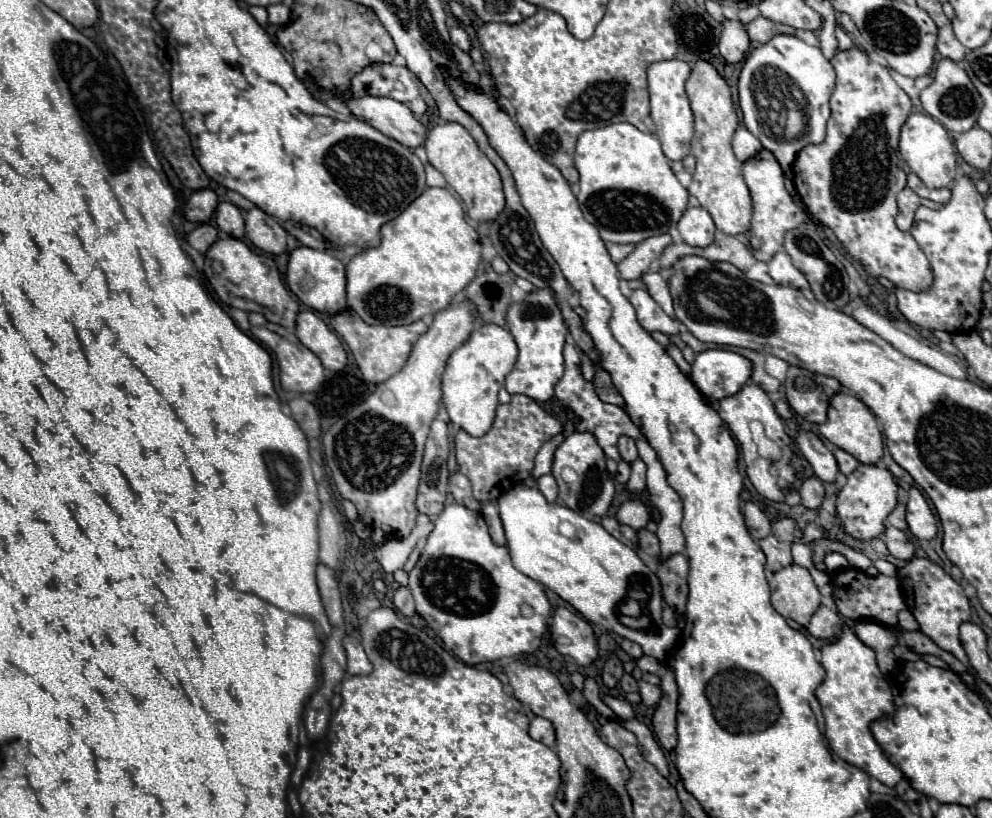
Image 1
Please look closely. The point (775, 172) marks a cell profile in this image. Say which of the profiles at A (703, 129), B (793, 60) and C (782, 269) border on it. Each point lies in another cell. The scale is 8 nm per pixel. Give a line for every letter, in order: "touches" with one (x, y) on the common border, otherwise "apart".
A: touches (750, 197)
B: touches (775, 158)
C: touches (773, 255)

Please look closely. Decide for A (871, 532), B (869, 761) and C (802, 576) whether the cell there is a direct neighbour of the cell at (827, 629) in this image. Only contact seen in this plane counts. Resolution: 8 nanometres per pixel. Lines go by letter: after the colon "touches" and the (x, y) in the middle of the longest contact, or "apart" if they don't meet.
A: apart
B: touches (837, 635)
C: touches (813, 614)

